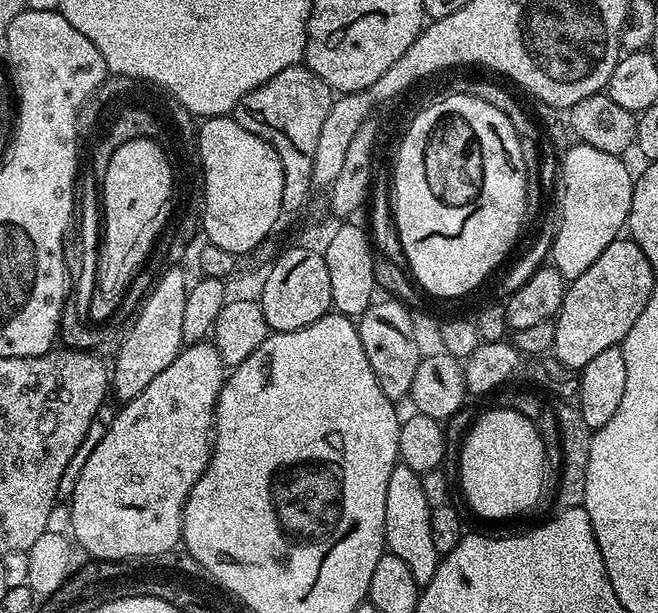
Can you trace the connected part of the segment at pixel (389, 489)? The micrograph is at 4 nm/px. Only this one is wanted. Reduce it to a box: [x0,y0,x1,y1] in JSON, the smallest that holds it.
[384,463,441,586]

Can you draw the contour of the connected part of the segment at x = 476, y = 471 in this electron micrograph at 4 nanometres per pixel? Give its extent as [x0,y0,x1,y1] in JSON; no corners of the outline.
[460,406,544,520]

